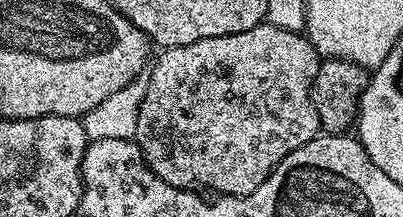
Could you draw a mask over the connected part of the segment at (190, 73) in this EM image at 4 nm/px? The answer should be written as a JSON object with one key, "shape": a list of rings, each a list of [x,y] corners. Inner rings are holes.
{"shape":[[[265,23],[250,27],[250,31],[238,31],[238,35],[174,45],[161,53],[156,66],[155,61],[151,66],[152,74],[150,69],[146,77],[134,140],[143,148],[149,167],[166,183],[213,189],[213,194],[225,197],[245,197],[274,172],[290,151],[298,151],[321,132],[312,102],[312,84],[322,58],[303,32]]]}

